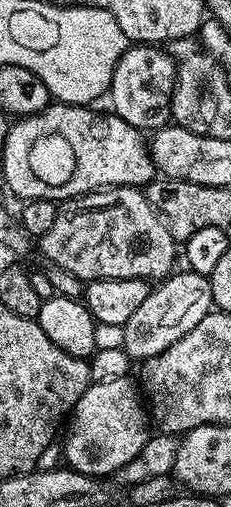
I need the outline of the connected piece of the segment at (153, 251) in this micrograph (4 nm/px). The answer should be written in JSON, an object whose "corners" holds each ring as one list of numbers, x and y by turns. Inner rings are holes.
{"corners":[[104,188,97,192,87,192,84,196,75,196,72,200,64,200,58,204,58,213,56,214,56,222,52,222,52,230,48,230,48,234,40,237,42,244,42,252,51,261,49,262,55,268,62,268,68,274,72,274,76,278,80,278,83,282,91,280,103,280,104,278,140,278,141,280,149,280,151,282,161,281,163,278,171,275,175,271,174,259,179,259,180,248,176,243,173,234,170,233,169,226,163,220,162,215,155,210,152,202,148,202,145,191,142,188]]}

